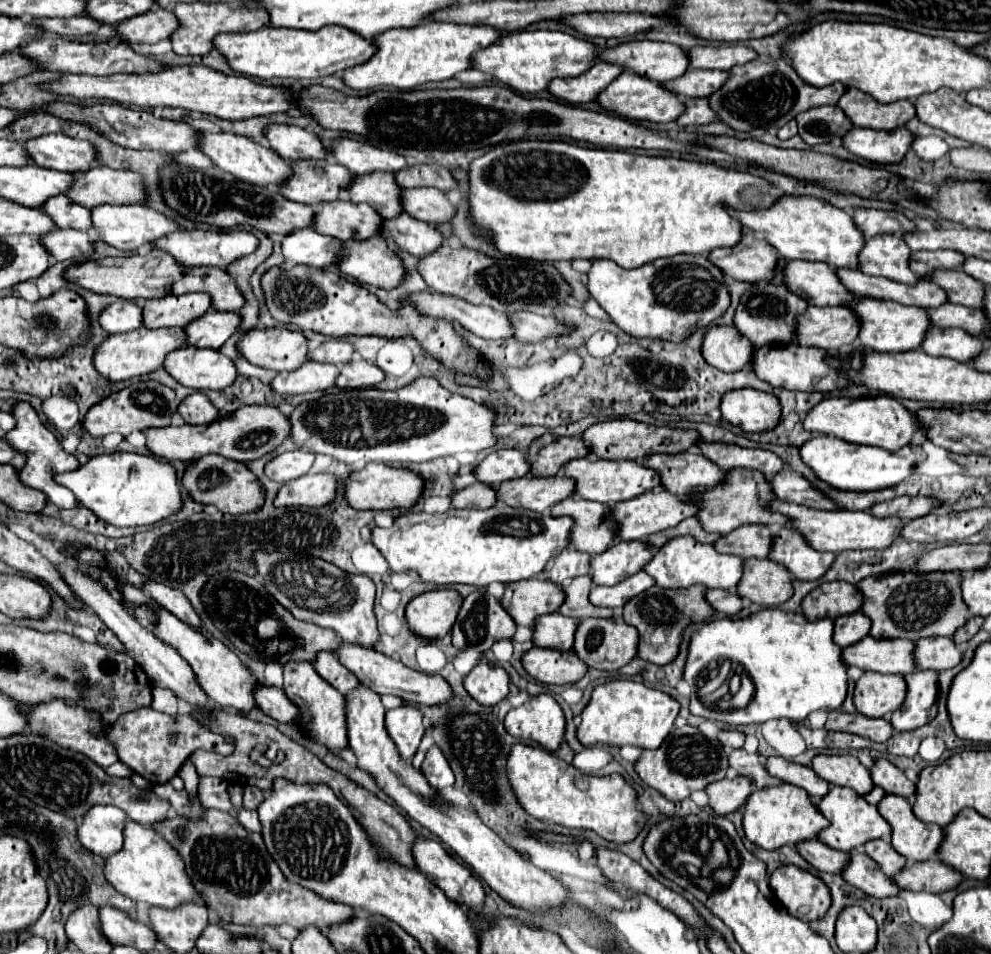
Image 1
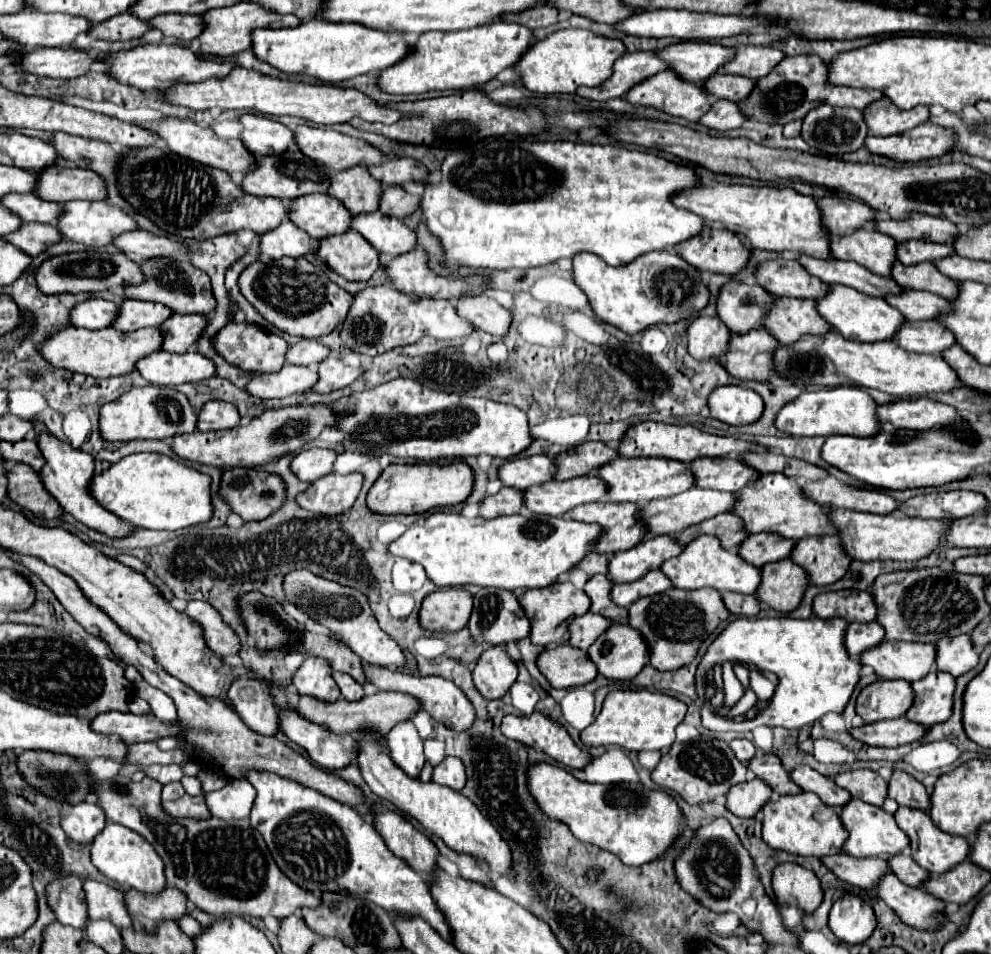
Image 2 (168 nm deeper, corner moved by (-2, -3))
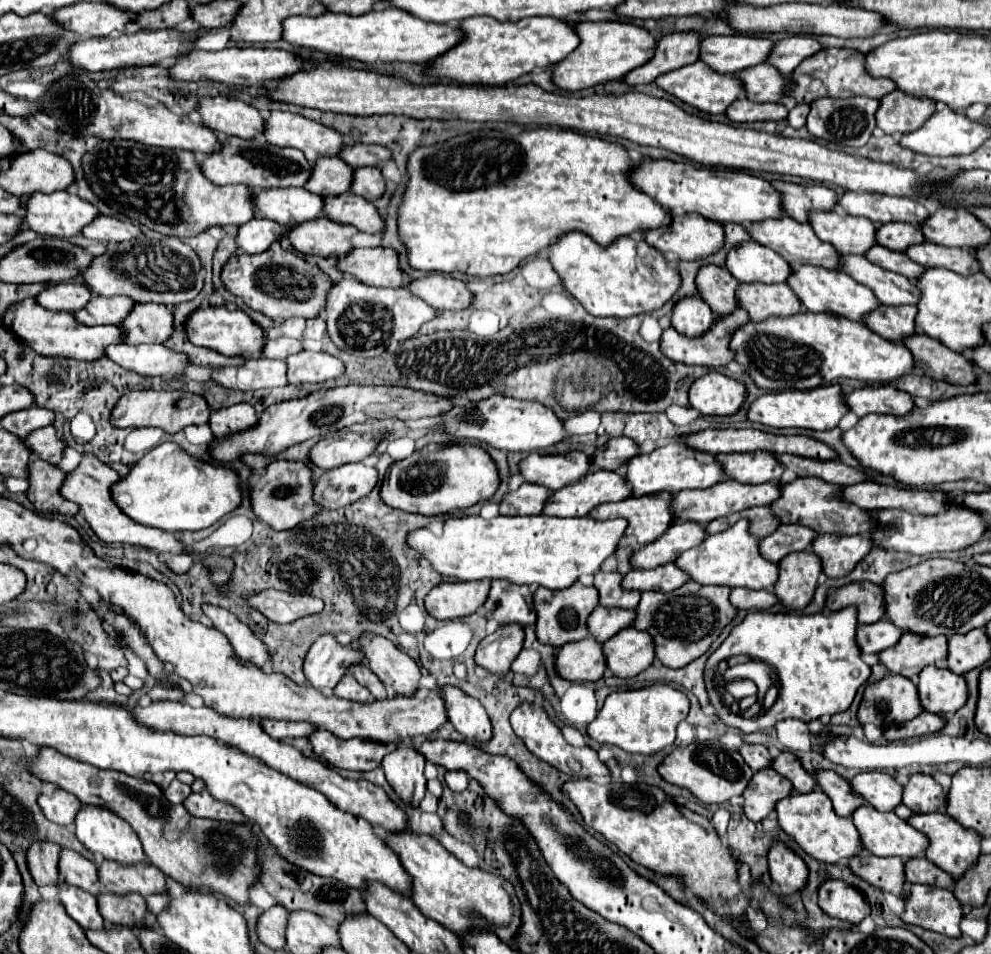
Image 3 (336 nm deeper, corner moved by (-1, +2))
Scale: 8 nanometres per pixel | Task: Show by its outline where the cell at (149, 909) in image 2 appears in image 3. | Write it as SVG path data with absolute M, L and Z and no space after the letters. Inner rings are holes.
M99 861L99 881L103 889L115 893L139 893L143 897L153 893L165 893L165 875L151 865L141 861L139 865L119 865L117 861Z

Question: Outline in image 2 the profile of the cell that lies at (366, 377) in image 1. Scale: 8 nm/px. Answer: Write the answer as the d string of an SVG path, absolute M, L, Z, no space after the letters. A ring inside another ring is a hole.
M330 356L318 366L318 372L320 372L320 380L314 386L314 390L320 394L328 394L328 392L334 392L352 384L356 378L364 374L364 368L346 366L338 356Z

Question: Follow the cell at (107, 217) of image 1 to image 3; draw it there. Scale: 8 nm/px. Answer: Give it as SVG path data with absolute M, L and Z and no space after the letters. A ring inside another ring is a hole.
M55 191L55 193L31 193L31 197L23 199L23 223L39 233L39 235L49 235L49 237L61 237L69 239L81 233L81 227L91 223L97 217L97 209L79 199L71 191Z

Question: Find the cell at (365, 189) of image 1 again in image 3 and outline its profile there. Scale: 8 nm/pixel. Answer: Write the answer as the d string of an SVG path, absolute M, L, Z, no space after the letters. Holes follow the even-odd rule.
M321 157L311 169L307 187L315 195L339 195L347 193L351 187L353 167L349 167L339 157Z

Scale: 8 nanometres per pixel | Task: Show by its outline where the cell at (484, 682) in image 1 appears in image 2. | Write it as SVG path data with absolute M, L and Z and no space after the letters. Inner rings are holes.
M490 646L488 650L482 652L482 656L476 662L476 668L474 668L472 674L474 674L474 686L482 694L482 698L486 698L486 700L498 700L514 684L514 680L518 676L518 670L516 670L516 664L512 662L512 658L504 652L504 646Z

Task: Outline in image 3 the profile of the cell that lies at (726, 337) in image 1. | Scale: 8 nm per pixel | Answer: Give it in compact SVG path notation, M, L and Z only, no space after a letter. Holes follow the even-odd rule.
M699 295L679 299L671 313L671 325L687 337L701 337L711 327L713 319L713 311Z

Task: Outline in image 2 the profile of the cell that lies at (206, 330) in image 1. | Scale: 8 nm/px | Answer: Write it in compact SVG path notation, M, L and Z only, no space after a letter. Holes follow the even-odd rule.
M172 314L160 330L164 332L164 346L166 352L184 354L188 348L194 348L202 338L208 326L208 318L202 314Z

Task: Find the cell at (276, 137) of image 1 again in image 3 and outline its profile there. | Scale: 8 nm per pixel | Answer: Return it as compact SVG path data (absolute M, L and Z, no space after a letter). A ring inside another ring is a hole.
M201 97L197 103L197 113L201 115L201 123L213 131L221 131L225 135L235 135L241 139L253 139L257 133L263 133L263 117L259 111L237 97Z

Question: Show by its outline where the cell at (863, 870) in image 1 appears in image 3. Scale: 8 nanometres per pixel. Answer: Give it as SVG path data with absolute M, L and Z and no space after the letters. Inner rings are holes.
M919 883L911 885L905 909L901 917L903 923L919 925L947 937L961 937L959 921L963 919L963 905L949 889Z

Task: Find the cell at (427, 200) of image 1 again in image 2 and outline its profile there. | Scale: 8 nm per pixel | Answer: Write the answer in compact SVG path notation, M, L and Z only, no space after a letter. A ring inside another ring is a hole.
M388 186L380 198L380 212L396 218L406 218L420 208L420 196L402 190L400 186Z

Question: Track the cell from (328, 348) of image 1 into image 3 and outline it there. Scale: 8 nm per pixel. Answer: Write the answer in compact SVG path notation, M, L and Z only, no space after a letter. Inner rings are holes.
M277 337L277 339L267 339L263 343L261 355L267 359L287 359L293 353L301 351L301 343L297 339L287 339L287 337Z

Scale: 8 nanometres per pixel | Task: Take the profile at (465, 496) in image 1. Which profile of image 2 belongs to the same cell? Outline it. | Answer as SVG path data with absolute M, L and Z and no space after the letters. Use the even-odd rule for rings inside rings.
M502 488L494 496L486 496L478 504L478 514L482 518L498 518L498 516L508 516L520 512L522 506L522 492L516 488Z

